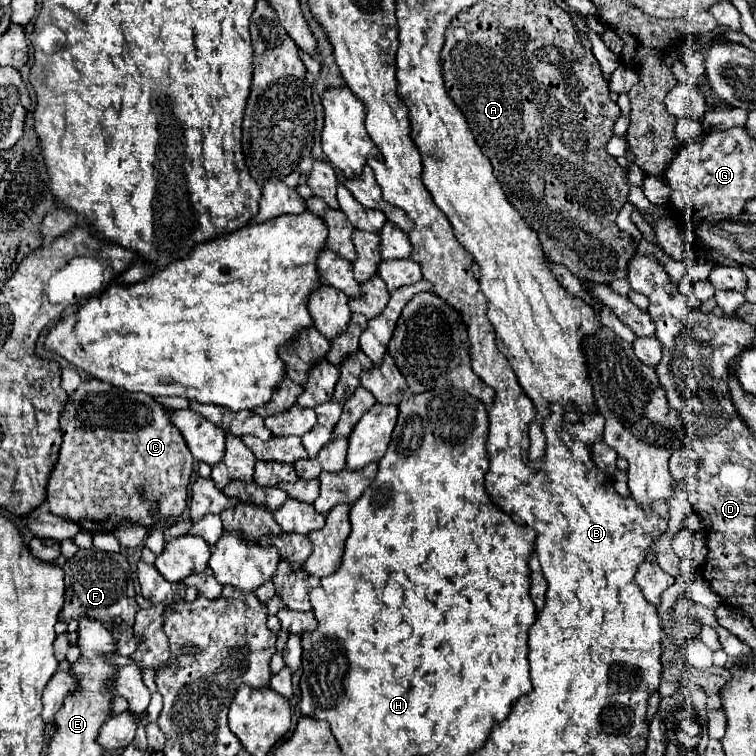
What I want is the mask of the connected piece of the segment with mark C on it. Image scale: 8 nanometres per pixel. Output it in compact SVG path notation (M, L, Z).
M90 378L84 380L60 414L62 446L58 462L54 464L48 480L46 502L54 516L76 522L82 530L92 534L114 532L122 522L138 524L150 530L154 524L176 520L188 500L188 484L194 458L170 420L170 410L142 392L126 392L108 382Z

